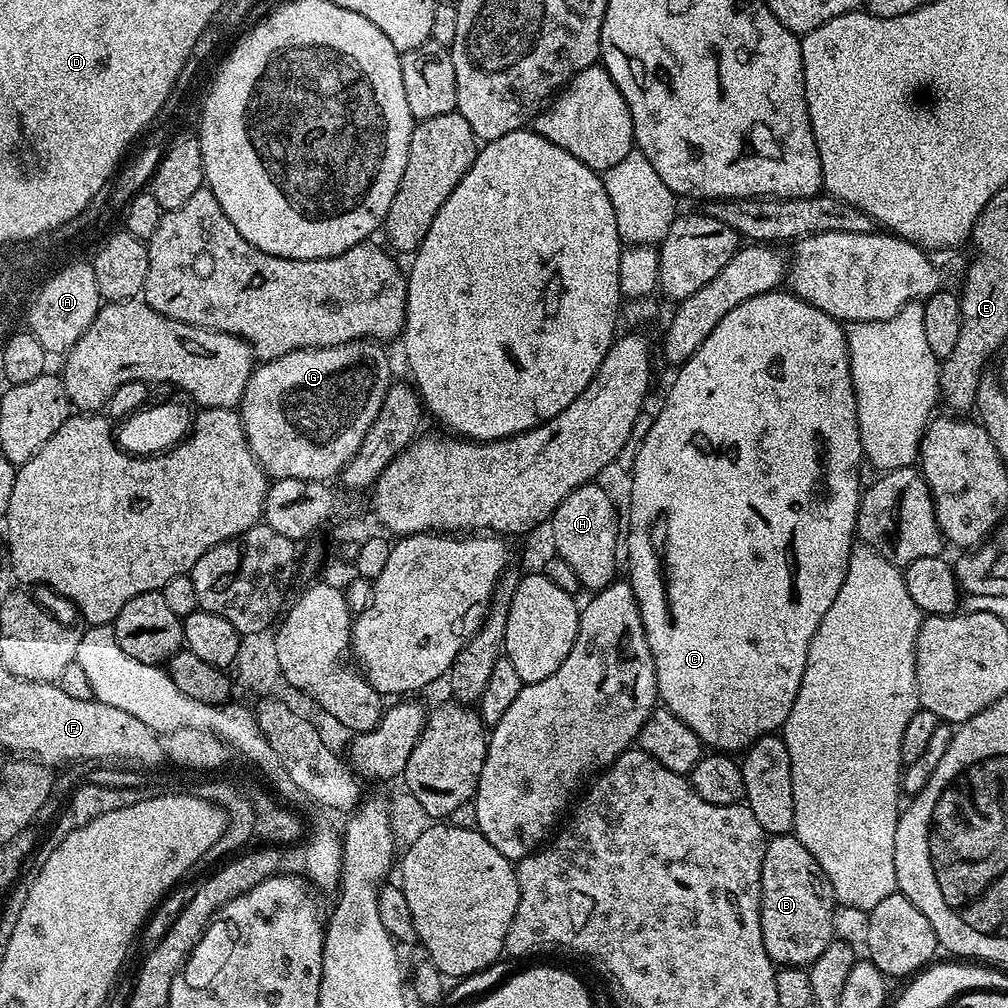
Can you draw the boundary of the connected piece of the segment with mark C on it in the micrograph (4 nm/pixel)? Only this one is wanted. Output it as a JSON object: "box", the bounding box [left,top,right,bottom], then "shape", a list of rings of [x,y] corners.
{"box":[626,291,864,754],"shape":[[[791,291],[758,294],[734,306],[734,310],[710,330],[706,342],[702,342],[702,346],[698,346],[692,357],[675,372],[672,389],[660,413],[653,415],[653,425],[640,444],[630,473],[632,493],[628,496],[628,524],[626,520],[626,579],[632,585],[642,614],[646,642],[650,642],[659,703],[686,722],[686,726],[698,734],[701,745],[708,747],[709,744],[712,747],[709,749],[720,754],[736,754],[736,751],[747,750],[759,736],[783,729],[794,706],[794,698],[798,698],[798,686],[802,686],[806,654],[814,630],[818,630],[822,618],[826,618],[826,610],[830,610],[834,598],[838,598],[842,582],[846,582],[850,554],[857,539],[856,515],[862,495],[860,464],[864,460],[846,328],[841,321],[810,306],[810,302],[792,295]]]}

